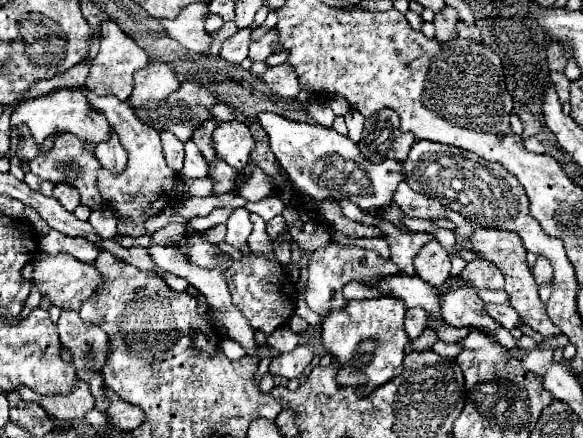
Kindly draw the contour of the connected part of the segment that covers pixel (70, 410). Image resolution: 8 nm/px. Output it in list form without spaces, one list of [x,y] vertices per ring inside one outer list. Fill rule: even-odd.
[[[84,381],[76,383],[76,391],[70,395],[52,395],[52,397],[40,397],[32,393],[28,387],[21,385],[17,391],[24,401],[36,401],[40,403],[46,413],[56,421],[82,421],[84,415],[94,409],[94,397]]]

